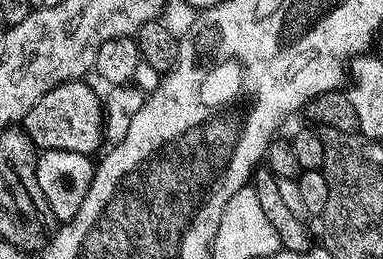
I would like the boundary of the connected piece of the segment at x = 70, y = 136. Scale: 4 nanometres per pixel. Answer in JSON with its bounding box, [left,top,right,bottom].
[21,81,105,156]

